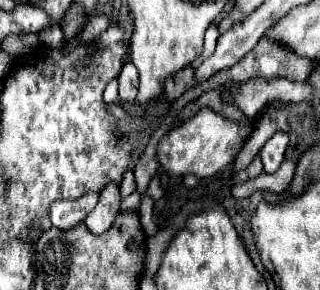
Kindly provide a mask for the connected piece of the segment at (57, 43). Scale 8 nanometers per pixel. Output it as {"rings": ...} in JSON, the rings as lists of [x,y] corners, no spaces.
{"rings":[[[52,27],[50,31],[40,33],[40,43],[46,45],[46,47],[50,47],[50,49],[62,49],[64,43],[66,43],[66,39],[64,39],[64,33],[62,33],[60,27]]]}

